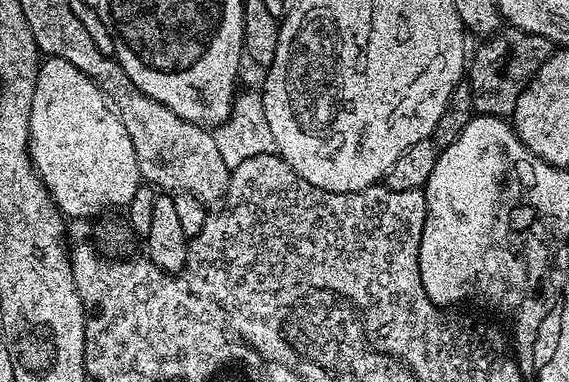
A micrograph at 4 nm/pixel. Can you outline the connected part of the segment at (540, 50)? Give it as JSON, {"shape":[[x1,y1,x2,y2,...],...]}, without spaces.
{"shape":[[514,28,496,32,484,42,487,43,476,52,475,59,472,62,470,59,469,62,469,81,473,92,473,108,476,115,484,114,490,118,507,120,514,115,517,100,521,100,521,92,525,92,525,88,531,83,533,76,541,68,541,64,545,64,545,60,549,60,549,56,553,52,553,43,545,36,537,36]]}

